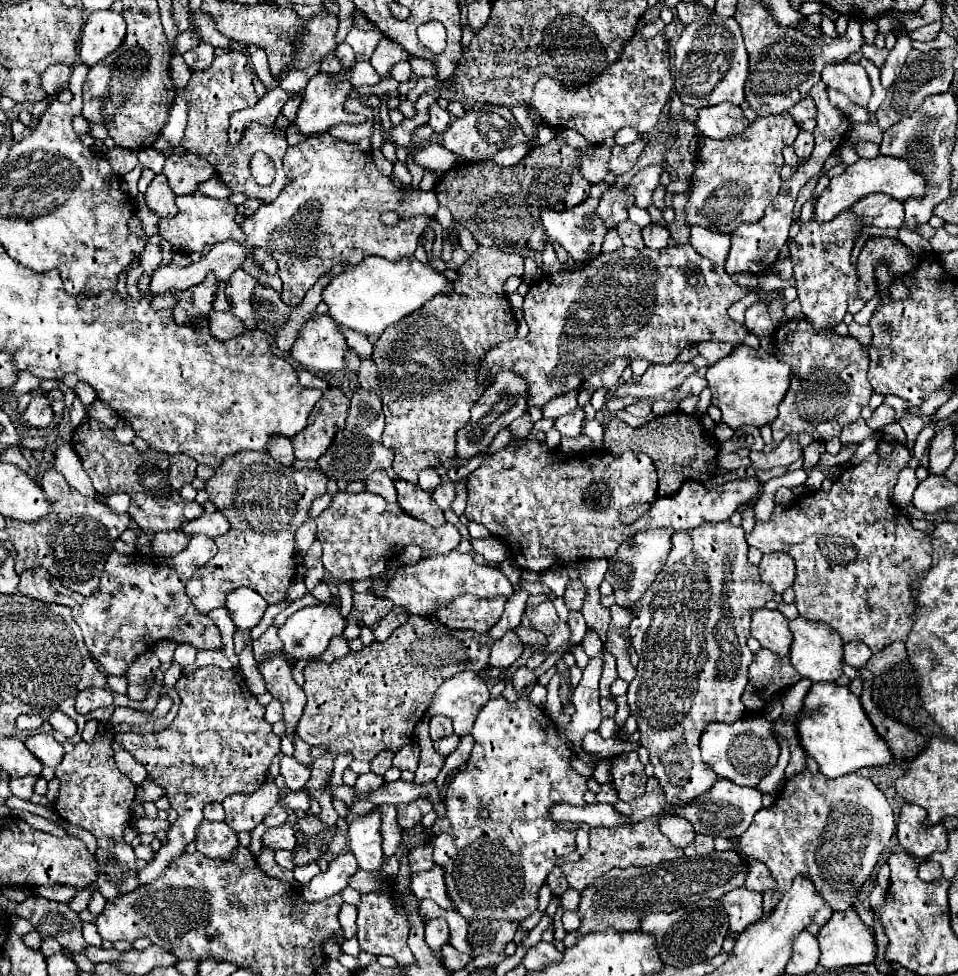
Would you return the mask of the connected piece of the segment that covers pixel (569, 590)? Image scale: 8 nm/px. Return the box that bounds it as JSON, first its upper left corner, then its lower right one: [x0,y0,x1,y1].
[564,580,586,610]

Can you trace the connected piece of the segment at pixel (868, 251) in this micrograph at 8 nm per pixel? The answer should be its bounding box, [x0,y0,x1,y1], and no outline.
[858,238,920,300]

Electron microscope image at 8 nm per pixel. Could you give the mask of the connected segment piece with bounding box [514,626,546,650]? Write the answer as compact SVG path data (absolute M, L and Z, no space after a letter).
M518 626L514 632L516 636L520 636L524 644L534 644L540 650L546 650L546 636L542 632L536 632L534 628L524 628L524 626Z

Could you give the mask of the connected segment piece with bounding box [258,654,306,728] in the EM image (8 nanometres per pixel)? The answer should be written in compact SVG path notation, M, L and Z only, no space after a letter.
M280 654L270 656L266 662L258 664L258 668L266 680L268 692L274 698L278 698L284 706L284 718L282 718L284 724L290 724L296 728L306 704L306 696L302 688L292 680L292 668Z

